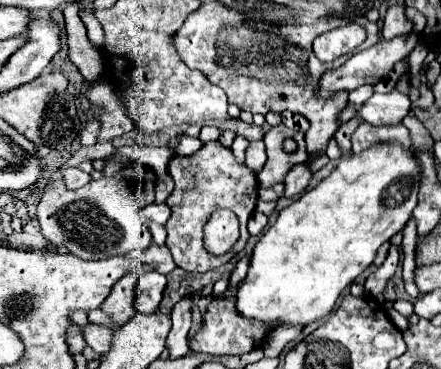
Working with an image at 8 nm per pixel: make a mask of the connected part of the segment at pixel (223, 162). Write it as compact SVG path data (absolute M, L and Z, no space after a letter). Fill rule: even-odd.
M210 141L190 157L174 157L168 165L168 171L170 171L176 187L166 201L172 209L172 217L166 223L166 229L168 229L166 245L172 251L176 265L190 273L192 271L204 273L204 271L216 269L220 265L226 265L244 249L244 245L250 237L246 223L252 217L252 213L256 209L256 201L258 201L258 181L256 181L252 169L238 163L230 149L220 145L218 141ZM216 209L230 209L232 213L236 213L236 217L240 221L240 241L234 243L232 249L220 257L208 253L202 245L202 227L206 225L206 221L210 219L210 215Z

